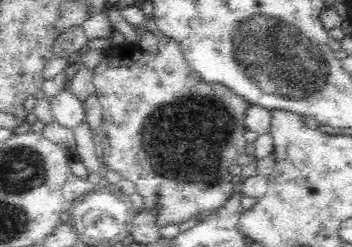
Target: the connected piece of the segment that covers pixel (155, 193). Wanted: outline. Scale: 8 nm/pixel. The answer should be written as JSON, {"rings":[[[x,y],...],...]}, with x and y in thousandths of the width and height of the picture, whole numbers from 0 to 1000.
{"rings":[[[455,134],[452,190],[438,211],[389,198],[378,178],[310,190],[295,206],[295,239],[290,239],[284,263],[267,279],[264,336],[267,377],[278,413],[284,413],[284,429],[290,429],[290,514],[281,547],[293,591],[284,652],[298,660],[307,684],[332,692],[352,729],[372,733],[384,749],[389,781],[406,798],[409,846],[443,883],[455,919],[480,903],[514,907],[534,887],[545,887],[545,879],[571,899],[588,870],[608,862],[614,846],[631,838],[656,802],[676,749],[673,729],[651,696],[651,676],[670,656],[670,644],[699,595],[702,575],[693,538],[702,530],[702,506],[696,474],[716,417],[628,336],[591,336],[574,320],[568,300],[545,283],[528,251],[511,170],[469,134],[463,142]]]}

